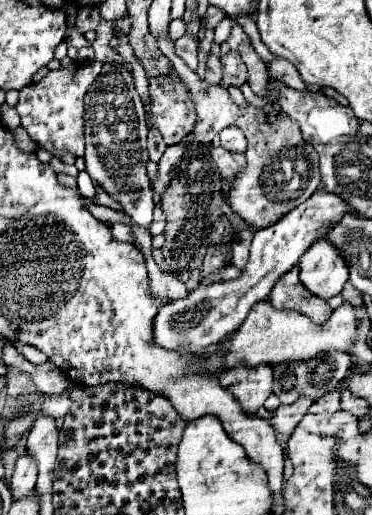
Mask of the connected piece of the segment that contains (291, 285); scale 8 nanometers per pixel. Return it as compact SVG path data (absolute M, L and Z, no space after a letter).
M292 268L286 272L272 288L270 292L270 304L280 310L294 310L300 314L308 314L310 320L318 320L316 324L324 324L328 320L326 314L330 314L330 306L326 300L314 296L308 292L302 282L298 280L298 268Z

